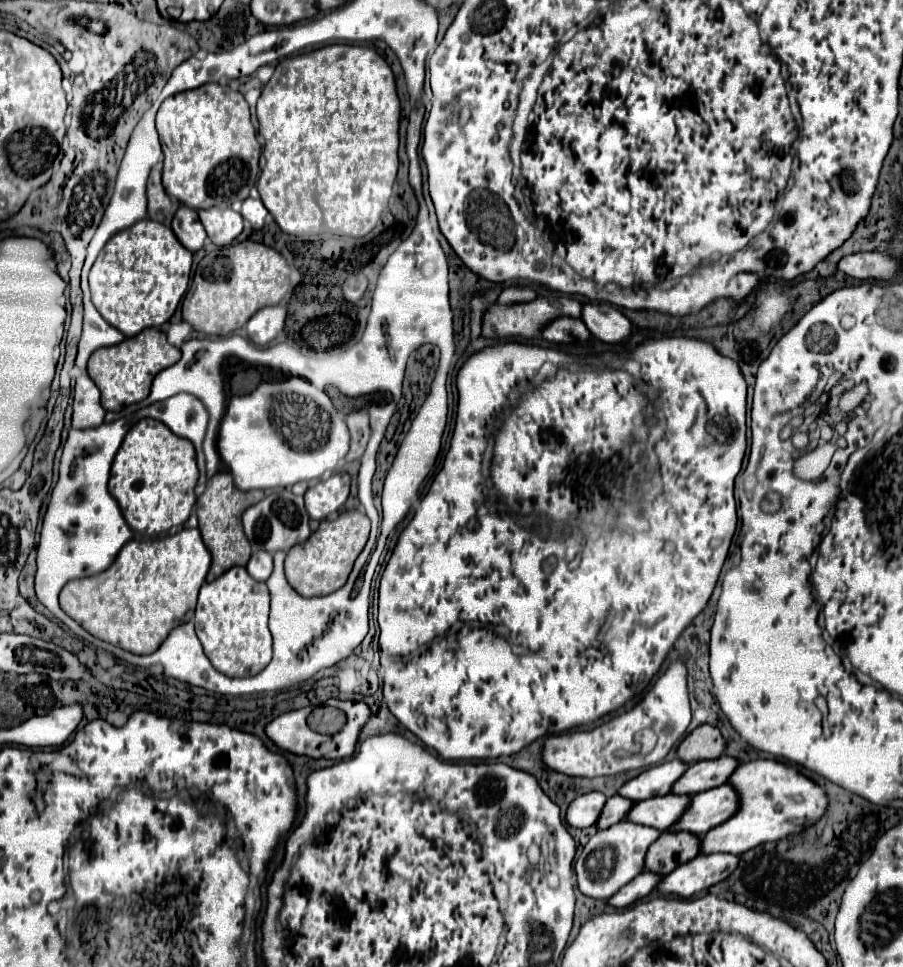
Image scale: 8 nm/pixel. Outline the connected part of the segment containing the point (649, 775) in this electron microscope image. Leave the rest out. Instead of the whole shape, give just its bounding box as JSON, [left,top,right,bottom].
[618,758,688,802]

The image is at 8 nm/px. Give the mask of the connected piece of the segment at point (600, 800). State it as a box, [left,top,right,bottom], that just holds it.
[566,792,606,828]

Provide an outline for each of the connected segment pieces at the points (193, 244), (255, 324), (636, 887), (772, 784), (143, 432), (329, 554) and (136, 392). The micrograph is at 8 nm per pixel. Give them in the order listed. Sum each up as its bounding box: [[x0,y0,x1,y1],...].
[[172,206,206,252],[246,302,286,346],[608,870,660,908],[702,758,828,854],[108,418,198,536],[284,510,370,598],[88,328,180,412]]

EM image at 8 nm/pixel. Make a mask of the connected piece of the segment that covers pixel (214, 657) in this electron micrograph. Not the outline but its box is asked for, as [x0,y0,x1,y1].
[194,566,272,676]

